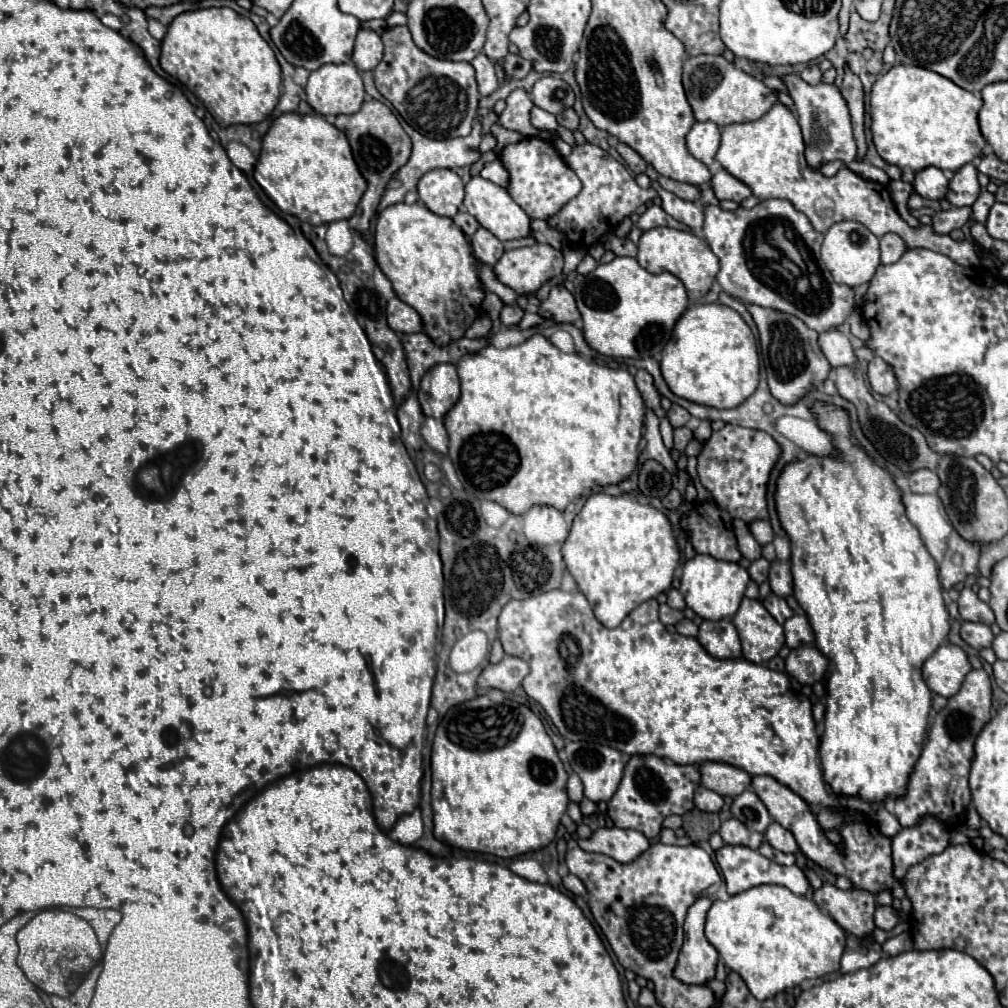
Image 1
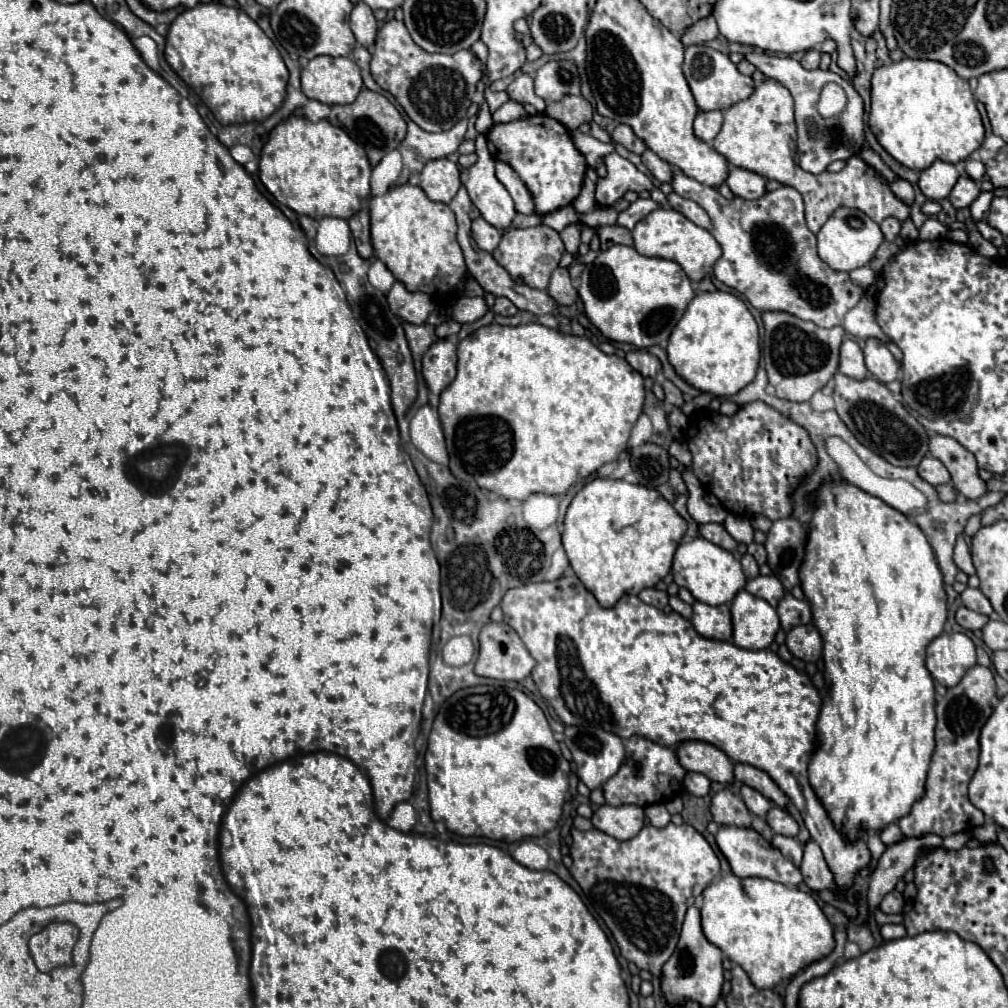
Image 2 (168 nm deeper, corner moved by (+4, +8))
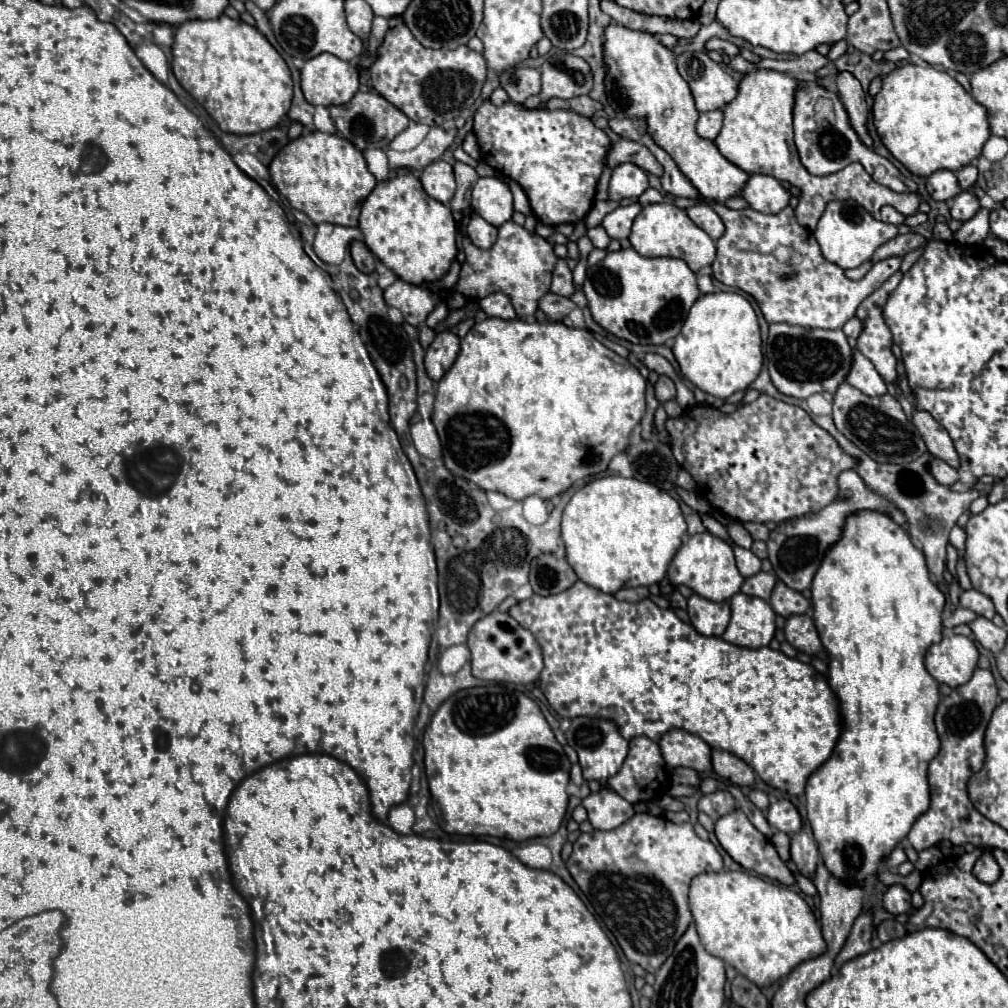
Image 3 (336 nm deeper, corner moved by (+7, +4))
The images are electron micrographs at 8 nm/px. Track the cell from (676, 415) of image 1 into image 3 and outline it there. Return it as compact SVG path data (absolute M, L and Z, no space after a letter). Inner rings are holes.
M659 377L657 385L655 385L655 395L659 399L659 403L665 403L665 401L671 401L675 399L675 383L669 379L669 377Z

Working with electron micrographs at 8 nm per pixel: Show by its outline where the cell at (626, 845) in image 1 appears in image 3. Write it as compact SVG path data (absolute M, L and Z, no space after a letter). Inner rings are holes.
M605 785L599 793L591 793L589 797L585 797L581 805L587 809L591 825L599 831L611 831L627 823L627 819L635 815L633 805L627 803L623 797L615 795L613 791L609 791Z

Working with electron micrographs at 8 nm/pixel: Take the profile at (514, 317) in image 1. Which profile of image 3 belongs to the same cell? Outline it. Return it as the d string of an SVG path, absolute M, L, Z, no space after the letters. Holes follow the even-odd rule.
M493 293L493 295L487 295L485 299L479 301L479 307L489 315L489 317L497 317L497 319L517 319L515 315L515 309L509 301L509 297L505 293Z

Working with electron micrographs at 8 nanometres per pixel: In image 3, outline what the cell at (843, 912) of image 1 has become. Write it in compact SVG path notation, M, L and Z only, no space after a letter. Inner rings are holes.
M799 831L791 837L791 859L797 865L797 871L811 879L815 875L815 867L819 861L819 847L815 837L809 831Z

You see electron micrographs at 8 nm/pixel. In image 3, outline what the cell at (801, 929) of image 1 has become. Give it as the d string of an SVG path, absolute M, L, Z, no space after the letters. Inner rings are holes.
M723 871L723 873L697 875L691 881L689 905L695 917L697 933L701 937L703 947L711 955L735 967L743 977L751 979L759 989L771 987L781 977L787 977L799 963L807 959L815 959L815 955L823 955L823 951L827 951L827 945L823 943L821 927L817 925L817 919L811 907L805 903L805 899L783 885L755 877L747 871Z

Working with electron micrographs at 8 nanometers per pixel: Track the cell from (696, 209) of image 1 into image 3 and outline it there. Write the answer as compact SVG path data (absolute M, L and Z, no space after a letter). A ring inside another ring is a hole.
M695 203L693 207L685 209L685 213L687 213L687 217L689 217L697 227L701 227L713 241L717 241L717 239L723 235L723 229L725 229L725 227L723 227L719 215L717 215L711 207L707 207L705 203Z

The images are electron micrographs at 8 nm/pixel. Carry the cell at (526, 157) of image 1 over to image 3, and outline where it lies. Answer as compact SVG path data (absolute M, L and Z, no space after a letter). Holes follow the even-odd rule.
M485 101L475 113L473 133L481 149L481 161L497 169L499 173L515 179L523 187L537 221L555 227L561 223L577 223L585 219L593 205L597 179L605 167L607 149L611 147L609 137L601 129L597 129L591 119L563 109L519 109L515 103L495 107Z

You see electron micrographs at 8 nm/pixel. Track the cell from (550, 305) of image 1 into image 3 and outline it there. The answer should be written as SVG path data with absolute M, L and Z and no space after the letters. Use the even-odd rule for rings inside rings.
M563 259L557 261L557 267L553 271L553 281L551 281L551 293L555 295L563 295L563 297L571 297L575 293L573 289L573 281L571 281L571 269L567 267L567 263Z

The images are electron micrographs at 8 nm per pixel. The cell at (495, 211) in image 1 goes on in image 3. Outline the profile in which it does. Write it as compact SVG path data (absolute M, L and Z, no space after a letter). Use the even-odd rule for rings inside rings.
M481 177L475 183L471 205L487 223L495 227L511 221L513 215L513 195L497 177Z

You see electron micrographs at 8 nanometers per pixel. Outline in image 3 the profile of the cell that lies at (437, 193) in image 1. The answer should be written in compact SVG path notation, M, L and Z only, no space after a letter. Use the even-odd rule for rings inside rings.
M443 159L433 161L431 165L427 165L421 173L421 185L425 189L425 193L437 201L441 201L443 205L449 203L449 199L455 193L455 177L453 177L453 167L449 163L445 163Z

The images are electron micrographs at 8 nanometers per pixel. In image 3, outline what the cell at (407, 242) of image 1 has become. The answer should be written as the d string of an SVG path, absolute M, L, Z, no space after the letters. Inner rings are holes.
M397 175L377 183L361 207L359 229L371 253L411 285L443 279L457 255L457 225L449 207L431 199L419 179L411 175Z

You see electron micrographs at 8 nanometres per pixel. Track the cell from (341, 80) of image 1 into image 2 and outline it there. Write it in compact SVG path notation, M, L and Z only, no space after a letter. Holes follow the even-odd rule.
M314 57L302 69L302 91L326 105L352 103L362 89L360 69L348 57Z

